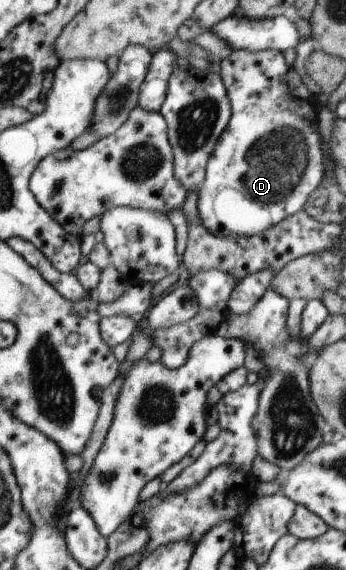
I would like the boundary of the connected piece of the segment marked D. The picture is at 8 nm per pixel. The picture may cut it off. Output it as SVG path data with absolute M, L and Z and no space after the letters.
M233 50L219 61L219 66L232 116L205 162L205 175L197 190L196 208L200 223L210 234L218 238L252 237L300 212L308 196L318 186L324 173L324 155L318 138L316 110L310 102L306 102L310 92L300 82L298 74L284 62L279 50Z

